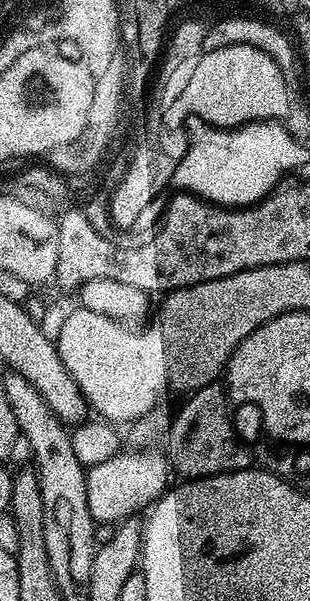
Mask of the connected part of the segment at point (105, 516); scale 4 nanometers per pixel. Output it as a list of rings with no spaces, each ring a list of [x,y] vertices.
[[[120,451],[112,459],[104,459],[104,463],[96,463],[86,469],[86,490],[88,491],[88,507],[95,522],[121,523],[128,517],[149,510],[154,502],[171,488],[170,473],[172,466],[167,454],[162,453],[126,453]]]

